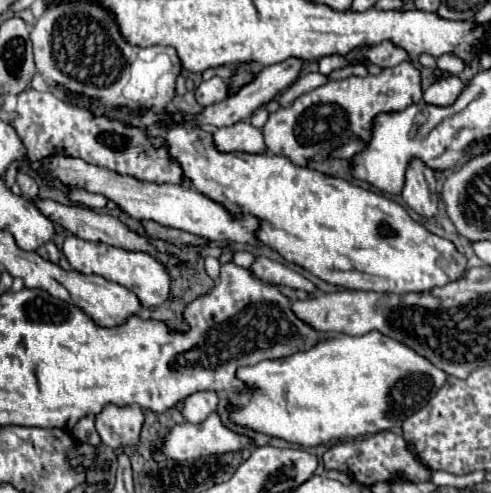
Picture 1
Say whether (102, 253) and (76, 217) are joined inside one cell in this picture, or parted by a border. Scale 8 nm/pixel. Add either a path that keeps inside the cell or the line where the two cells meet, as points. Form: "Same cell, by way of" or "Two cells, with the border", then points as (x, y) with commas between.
Two cells, with the border (68, 234), (78, 236), (83, 238), (83, 240), (106, 242), (113, 246), (126, 248), (127, 250), (143, 251), (156, 255)

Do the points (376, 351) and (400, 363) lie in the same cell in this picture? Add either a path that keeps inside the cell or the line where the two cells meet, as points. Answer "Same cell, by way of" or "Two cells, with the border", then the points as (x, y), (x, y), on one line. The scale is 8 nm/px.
Same cell, by way of (388, 355)

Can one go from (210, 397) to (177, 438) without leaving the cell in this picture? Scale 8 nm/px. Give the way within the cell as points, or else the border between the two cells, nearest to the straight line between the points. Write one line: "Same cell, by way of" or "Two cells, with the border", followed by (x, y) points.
Two cells, with the border (185, 421), (190, 422), (191, 424), (202, 424), (213, 412), (217, 411)

